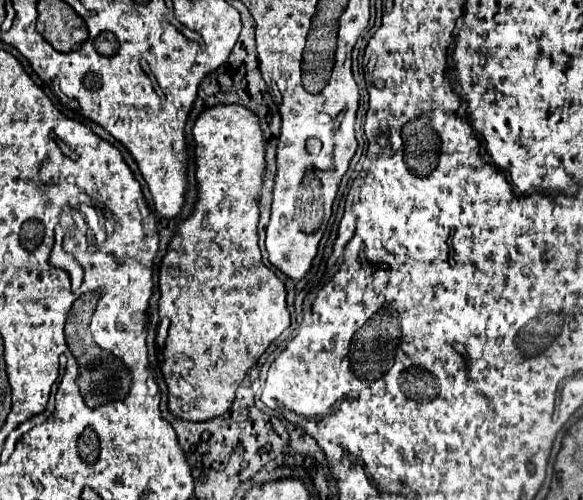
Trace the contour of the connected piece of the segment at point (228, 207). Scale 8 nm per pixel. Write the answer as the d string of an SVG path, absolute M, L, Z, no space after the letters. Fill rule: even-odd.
M217 104L213 108L207 108L201 112L193 126L193 142L195 142L195 164L197 164L197 200L193 206L193 214L183 220L177 226L175 236L169 242L167 254L161 260L159 268L159 314L167 316L171 320L169 334L165 340L165 346L159 350L159 368L163 372L167 390L169 390L169 412L181 420L189 422L205 422L211 418L217 418L229 410L229 406L235 400L235 392L239 384L243 382L245 374L257 364L259 356L275 342L275 338L289 328L289 312L285 304L285 285L263 262L261 262L261 252L257 246L257 222L259 222L259 198L261 198L261 186L263 186L263 174L265 174L265 140L263 140L263 130L259 124L259 116L241 106L241 104Z

